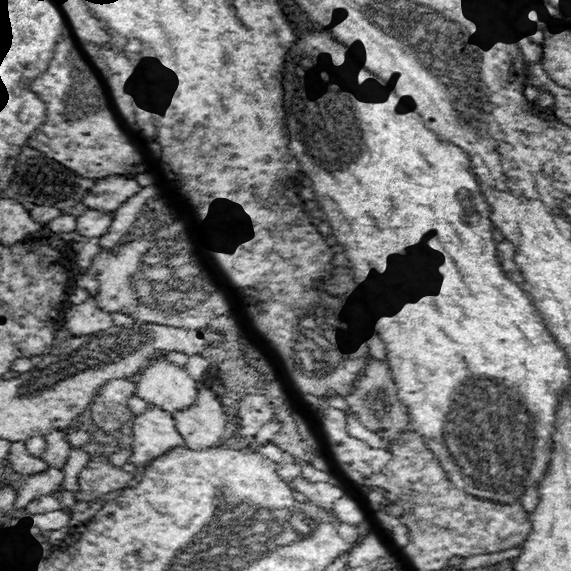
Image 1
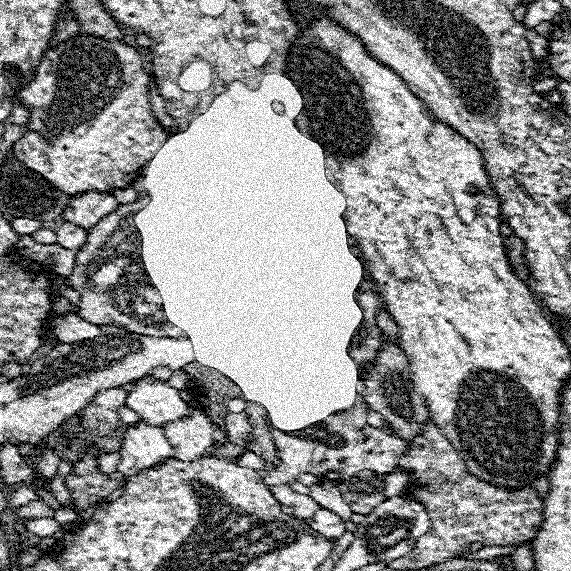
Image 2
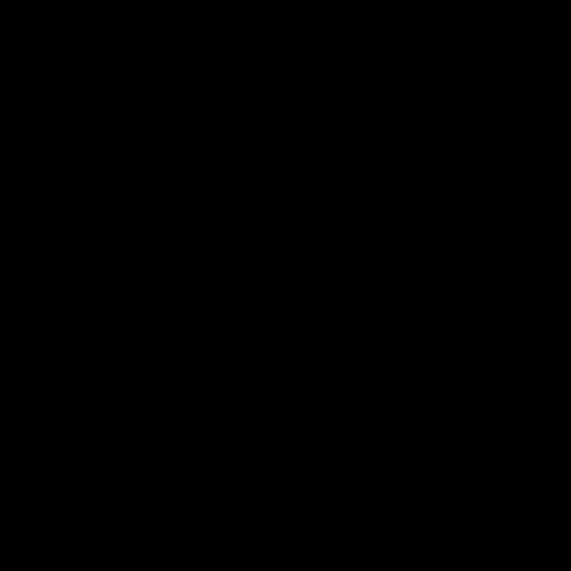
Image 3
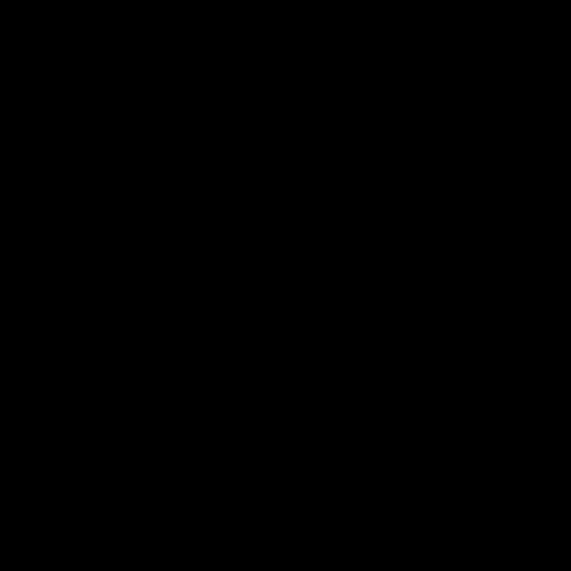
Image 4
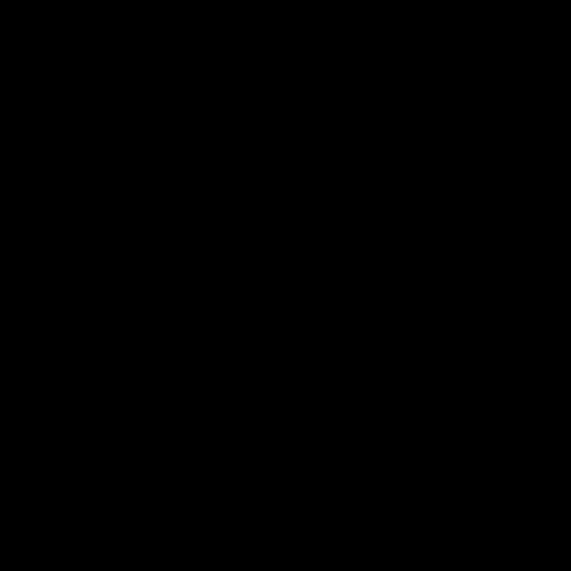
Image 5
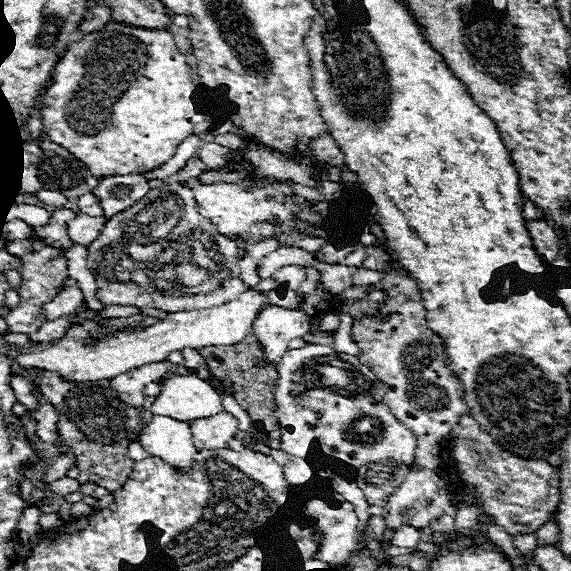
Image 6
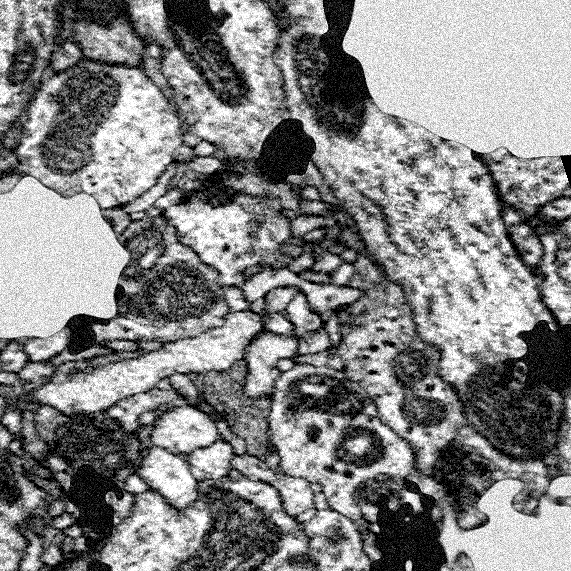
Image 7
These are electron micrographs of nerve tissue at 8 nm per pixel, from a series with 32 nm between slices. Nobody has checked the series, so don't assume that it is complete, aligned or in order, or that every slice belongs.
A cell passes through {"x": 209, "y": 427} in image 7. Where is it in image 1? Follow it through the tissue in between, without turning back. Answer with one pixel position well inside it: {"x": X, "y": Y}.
{"x": 168, "y": 387}

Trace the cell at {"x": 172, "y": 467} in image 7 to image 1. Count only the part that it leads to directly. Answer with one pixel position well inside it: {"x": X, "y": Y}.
{"x": 155, "y": 434}

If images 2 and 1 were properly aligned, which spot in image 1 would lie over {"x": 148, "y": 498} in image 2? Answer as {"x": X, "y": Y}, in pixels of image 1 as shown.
{"x": 160, "y": 490}

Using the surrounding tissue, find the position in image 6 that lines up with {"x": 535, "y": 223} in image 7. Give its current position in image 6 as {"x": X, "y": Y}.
{"x": 553, "y": 217}

